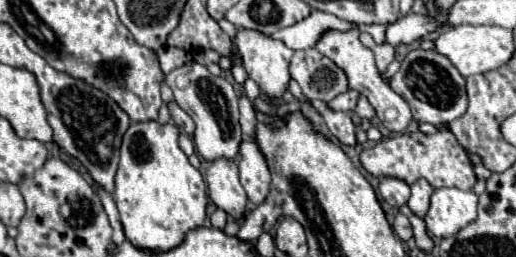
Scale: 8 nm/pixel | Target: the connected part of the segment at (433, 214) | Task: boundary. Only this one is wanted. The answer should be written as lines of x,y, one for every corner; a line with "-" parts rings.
435,189
425,215
427,231
433,237
451,237
477,219
477,195
461,189

